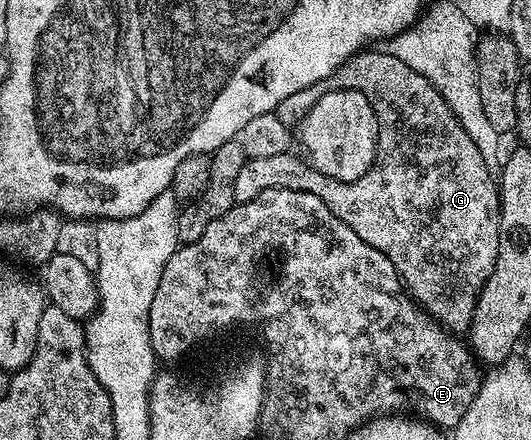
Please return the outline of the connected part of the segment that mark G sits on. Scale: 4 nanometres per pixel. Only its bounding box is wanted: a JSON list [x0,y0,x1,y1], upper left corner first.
[233,48,499,332]

